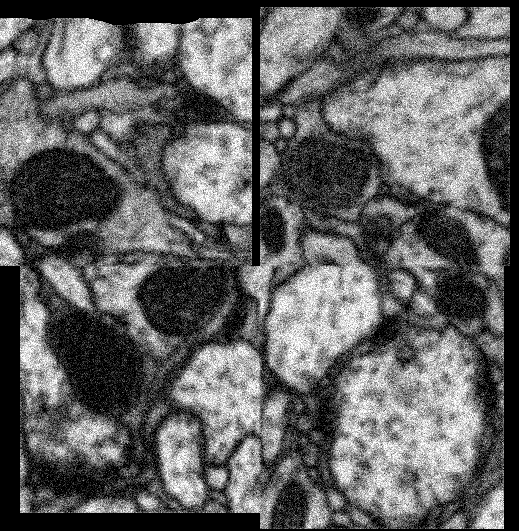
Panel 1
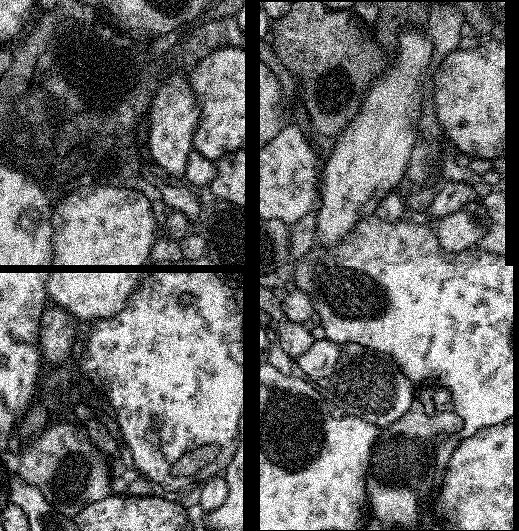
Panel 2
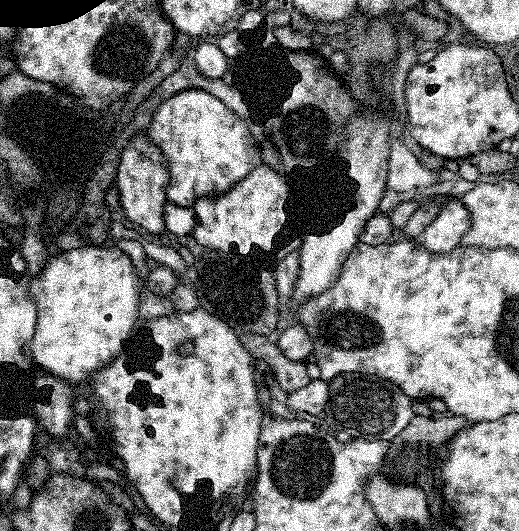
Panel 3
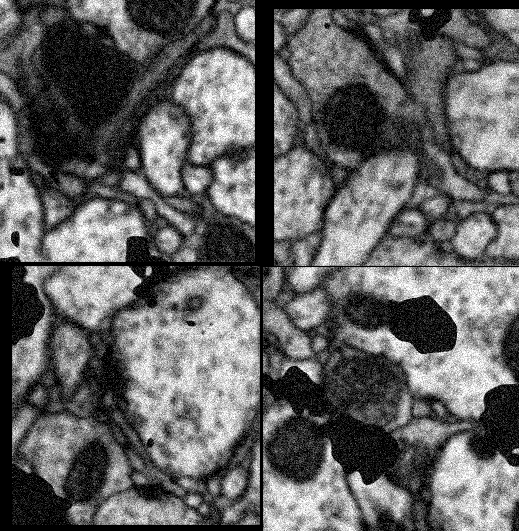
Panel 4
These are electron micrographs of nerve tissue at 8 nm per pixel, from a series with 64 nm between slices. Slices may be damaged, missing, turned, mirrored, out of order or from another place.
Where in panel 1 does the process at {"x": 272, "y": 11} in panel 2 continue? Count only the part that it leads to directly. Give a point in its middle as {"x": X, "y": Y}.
{"x": 4, "y": 67}

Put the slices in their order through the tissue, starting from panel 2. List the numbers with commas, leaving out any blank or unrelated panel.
2, 3, 4, 1

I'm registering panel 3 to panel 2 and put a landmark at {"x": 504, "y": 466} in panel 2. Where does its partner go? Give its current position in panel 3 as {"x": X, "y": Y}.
{"x": 508, "y": 458}

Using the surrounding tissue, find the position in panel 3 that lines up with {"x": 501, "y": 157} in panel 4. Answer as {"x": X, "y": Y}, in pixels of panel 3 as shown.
{"x": 465, "y": 140}

